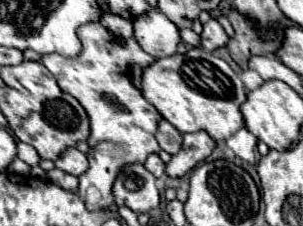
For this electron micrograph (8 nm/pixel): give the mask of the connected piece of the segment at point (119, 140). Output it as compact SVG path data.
M98 20L82 24L76 30L82 52L74 58L60 54L42 56L42 64L56 78L58 86L72 94L88 112L90 118L90 138L88 138L88 158L90 168L78 180L78 196L88 206L88 210L104 210L114 204L112 182L122 166L132 162L146 162L146 156L158 154L160 146L156 142L156 128L160 122L158 110L142 96L142 92L130 82L128 68L136 60L154 60L146 54L136 38L116 38Z

